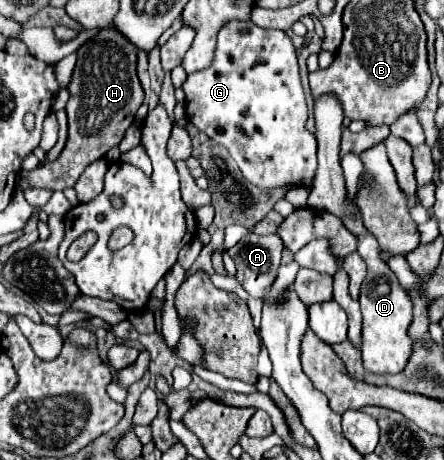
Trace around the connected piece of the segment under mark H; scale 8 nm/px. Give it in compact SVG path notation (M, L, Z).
M115 28L101 30L77 50L77 64L67 90L71 94L65 108L69 116L69 140L57 160L39 164L35 170L23 170L19 174L17 184L23 190L27 186L49 188L53 192L73 188L91 162L103 158L109 148L121 142L145 98L137 76L137 46L125 40L125 36L121 36Z

